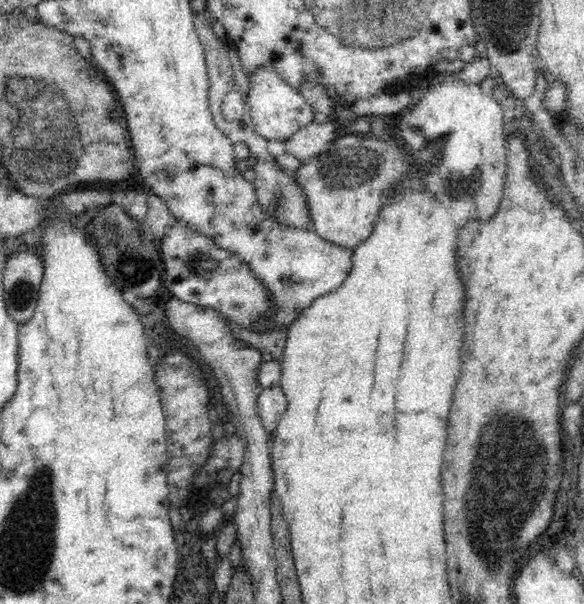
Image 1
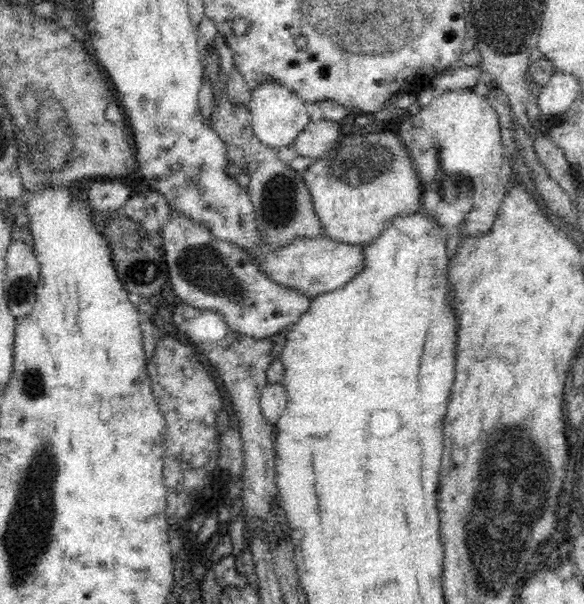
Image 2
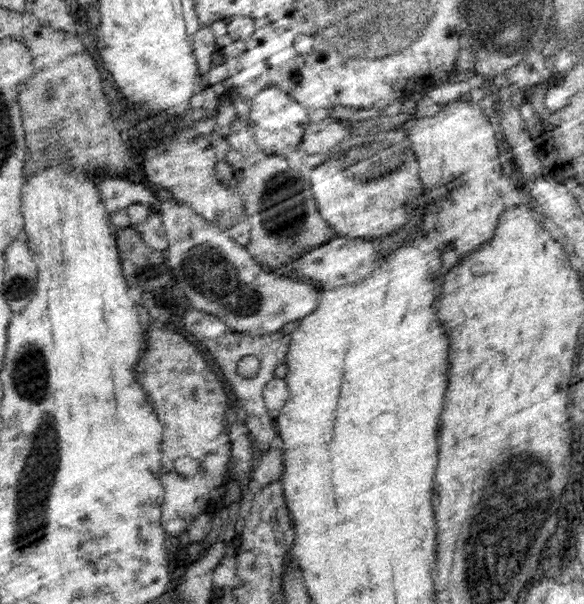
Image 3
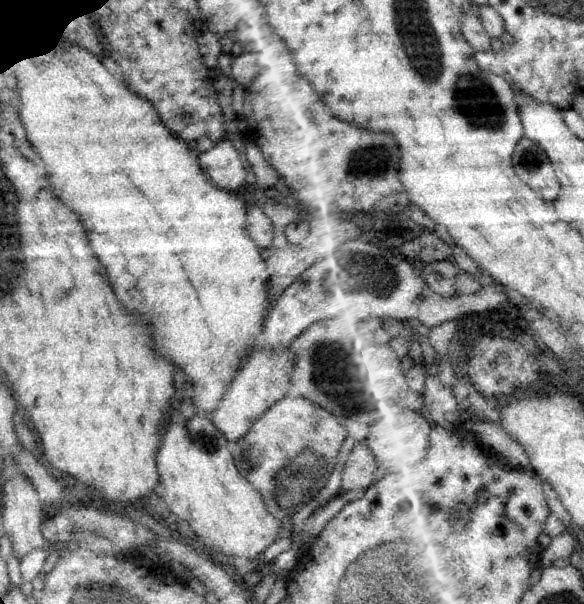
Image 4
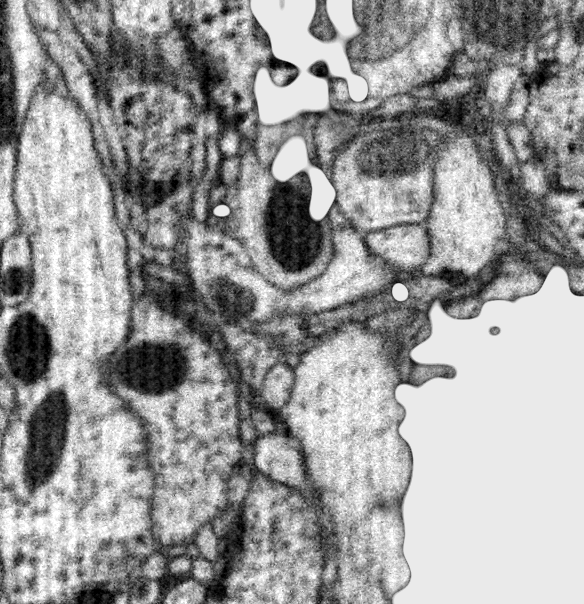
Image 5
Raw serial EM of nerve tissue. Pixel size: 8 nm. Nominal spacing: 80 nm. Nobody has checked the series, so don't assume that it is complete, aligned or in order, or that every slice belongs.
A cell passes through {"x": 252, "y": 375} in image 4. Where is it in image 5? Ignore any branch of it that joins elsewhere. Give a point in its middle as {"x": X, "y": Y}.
{"x": 406, "y": 246}

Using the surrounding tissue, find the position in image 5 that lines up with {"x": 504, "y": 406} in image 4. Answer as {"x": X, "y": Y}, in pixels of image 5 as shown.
{"x": 173, "y": 92}

